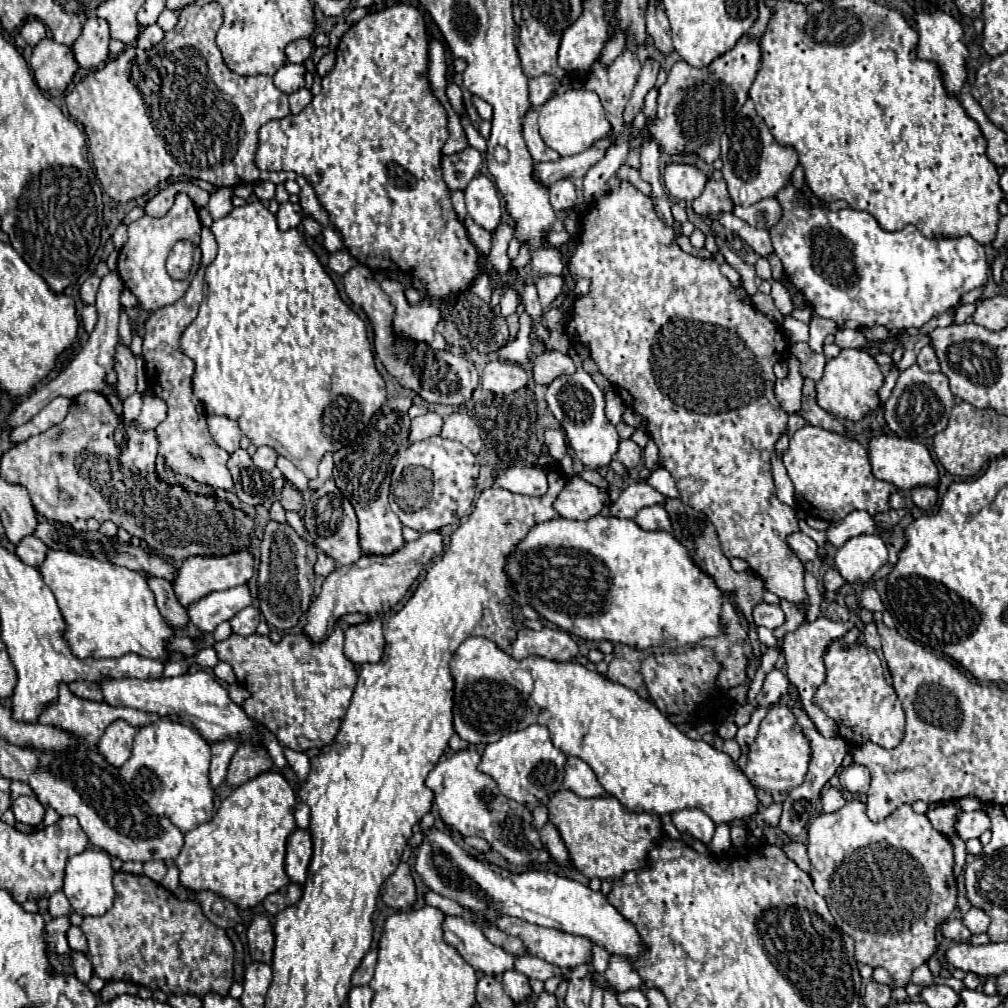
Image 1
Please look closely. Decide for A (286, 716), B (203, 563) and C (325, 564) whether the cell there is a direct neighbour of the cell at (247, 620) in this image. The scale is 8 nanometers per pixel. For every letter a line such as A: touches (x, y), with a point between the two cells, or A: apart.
A: touches (244, 635)
B: apart
C: apart

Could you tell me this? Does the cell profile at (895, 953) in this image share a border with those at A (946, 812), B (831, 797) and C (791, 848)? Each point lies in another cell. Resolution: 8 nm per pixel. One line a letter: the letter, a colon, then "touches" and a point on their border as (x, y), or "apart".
A: touches (934, 826)
B: touches (834, 810)
C: touches (808, 859)

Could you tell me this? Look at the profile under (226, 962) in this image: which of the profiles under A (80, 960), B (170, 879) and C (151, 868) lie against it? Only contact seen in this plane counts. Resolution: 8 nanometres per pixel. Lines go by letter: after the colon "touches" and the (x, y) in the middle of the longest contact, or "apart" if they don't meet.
A: touches (90, 963)
B: touches (166, 888)
C: touches (151, 879)

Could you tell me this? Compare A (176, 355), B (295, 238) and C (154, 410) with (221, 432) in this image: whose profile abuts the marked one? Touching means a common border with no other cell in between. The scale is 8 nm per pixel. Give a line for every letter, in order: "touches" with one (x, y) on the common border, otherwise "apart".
A: touches (212, 437)
B: touches (229, 417)
C: apart

